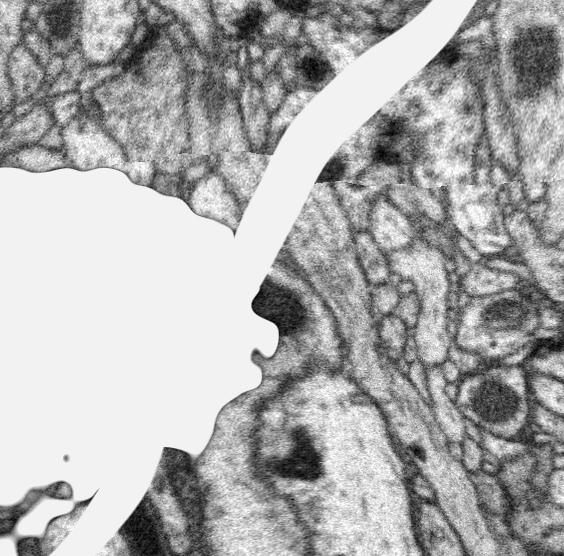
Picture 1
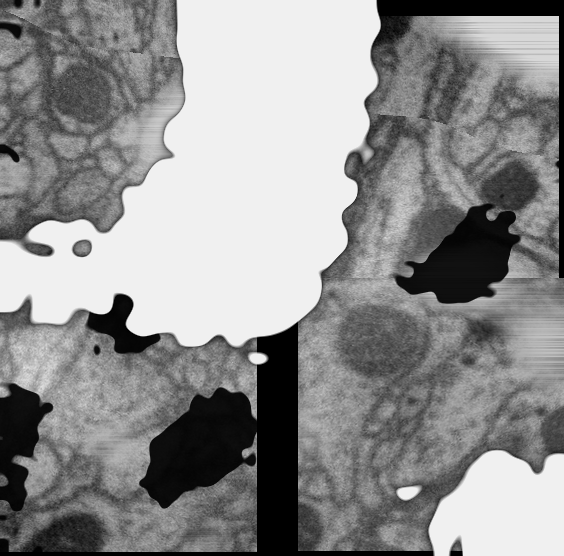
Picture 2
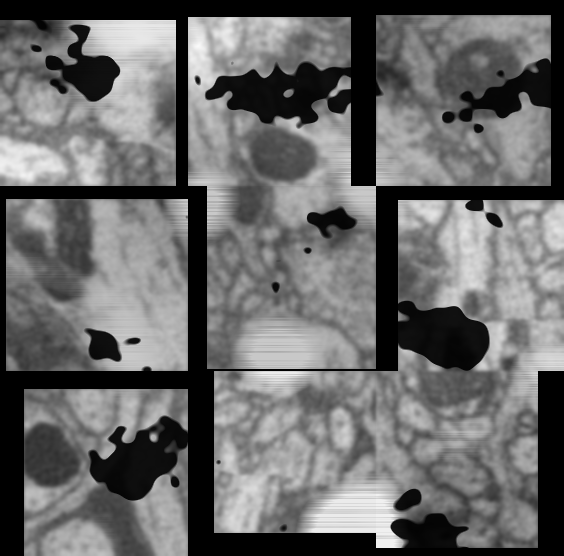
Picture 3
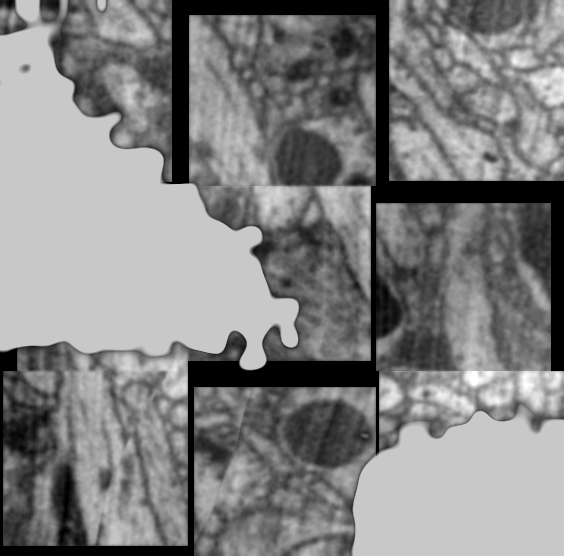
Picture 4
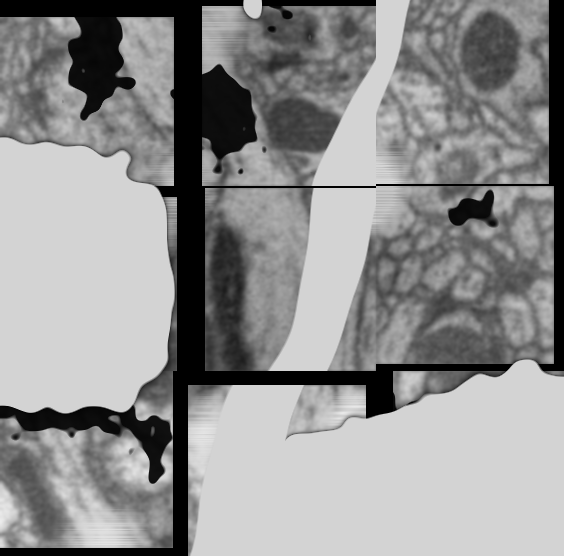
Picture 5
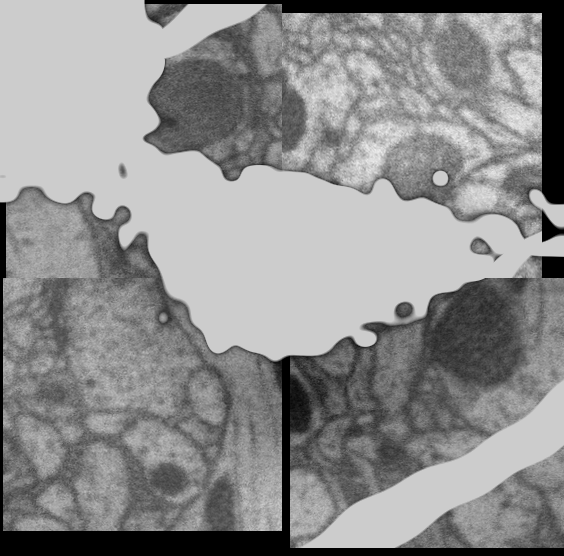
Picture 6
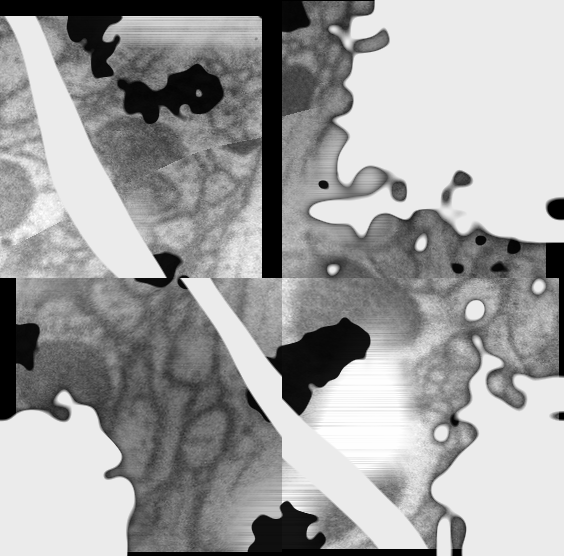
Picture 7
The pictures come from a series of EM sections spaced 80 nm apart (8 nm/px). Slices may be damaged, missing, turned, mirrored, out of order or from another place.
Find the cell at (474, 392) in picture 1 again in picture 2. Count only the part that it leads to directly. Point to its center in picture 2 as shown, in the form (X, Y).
(83, 95)

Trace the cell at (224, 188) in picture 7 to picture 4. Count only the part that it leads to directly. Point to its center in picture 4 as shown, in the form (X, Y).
(137, 397)

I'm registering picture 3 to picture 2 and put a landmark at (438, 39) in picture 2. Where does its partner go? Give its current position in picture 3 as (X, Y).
(113, 134)

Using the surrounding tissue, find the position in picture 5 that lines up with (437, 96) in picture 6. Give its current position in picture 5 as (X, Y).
(466, 95)

